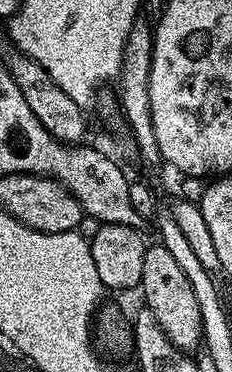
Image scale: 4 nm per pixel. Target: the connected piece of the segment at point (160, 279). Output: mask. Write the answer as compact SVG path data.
M161 242L149 245L144 254L144 274L140 285L140 293L146 299L145 307L160 322L160 330L168 334L174 345L187 354L193 353L194 347L203 343L202 319L200 318L200 302L196 302L196 294L192 290L192 282L180 270L180 262L168 254Z

